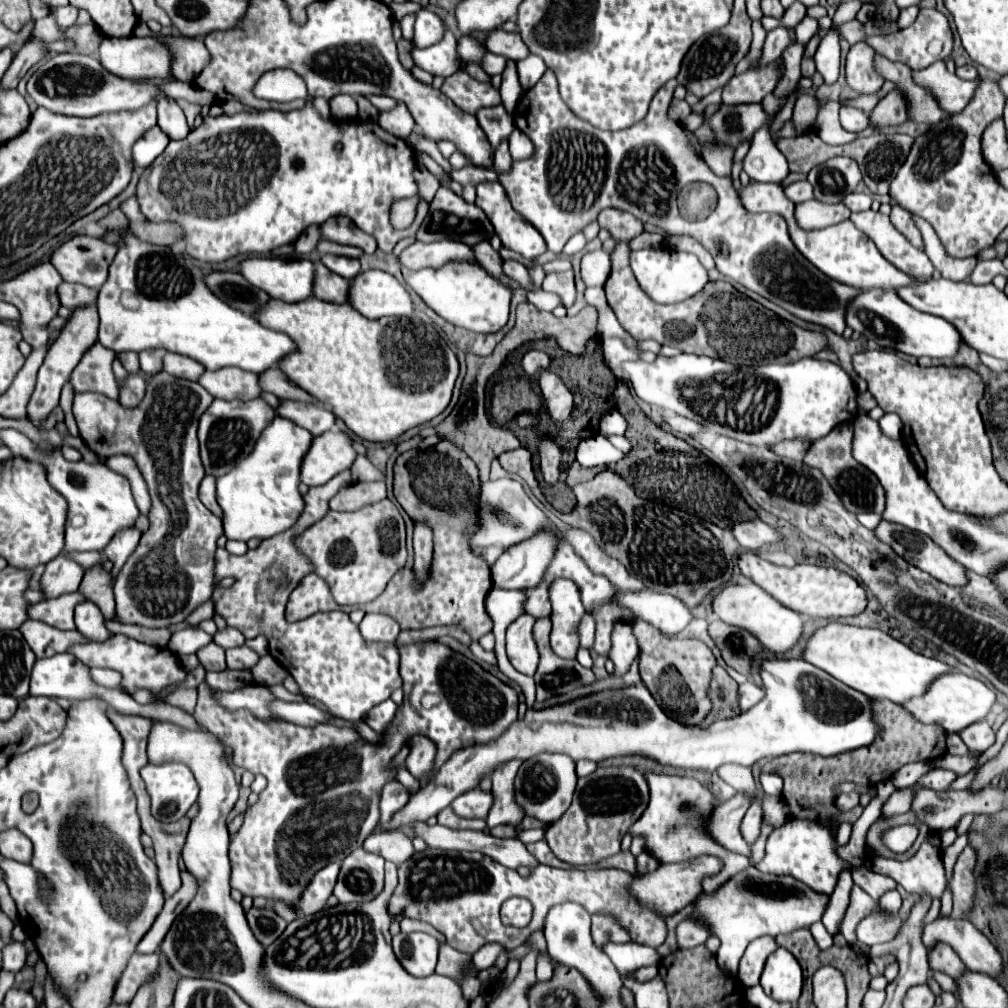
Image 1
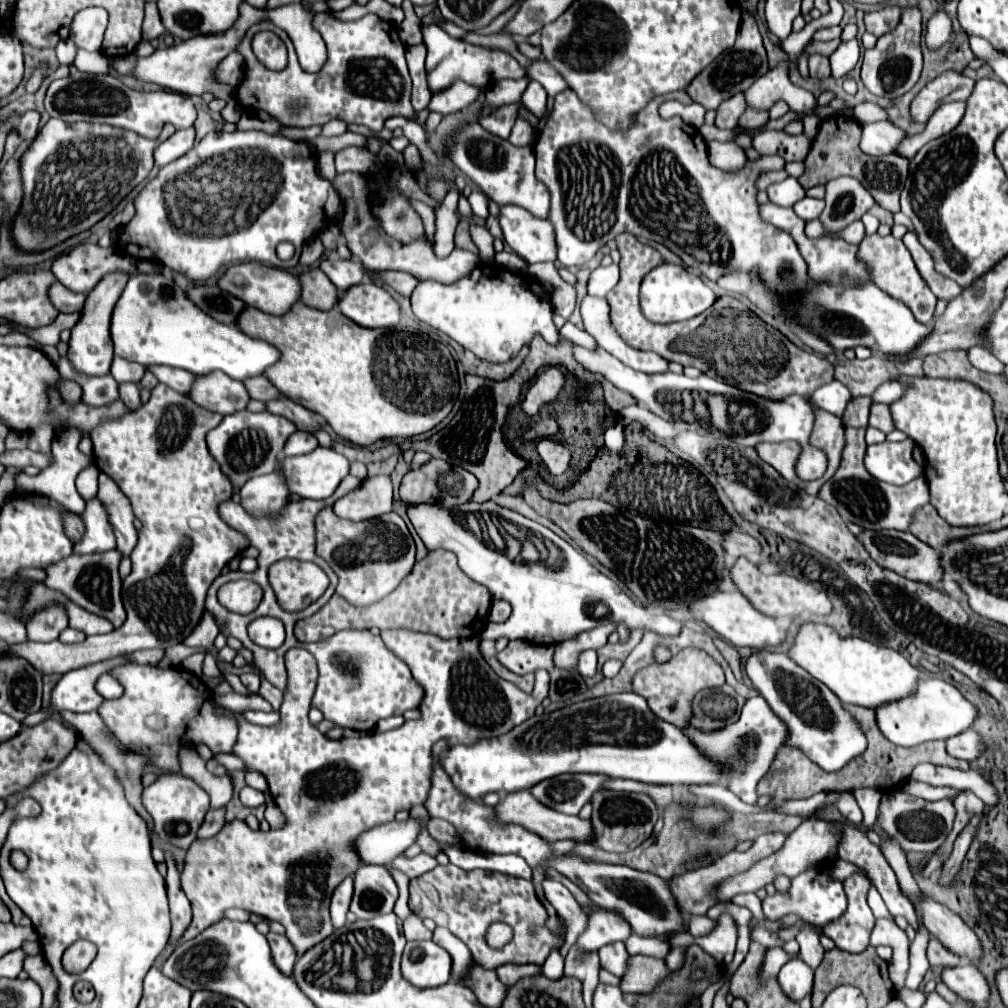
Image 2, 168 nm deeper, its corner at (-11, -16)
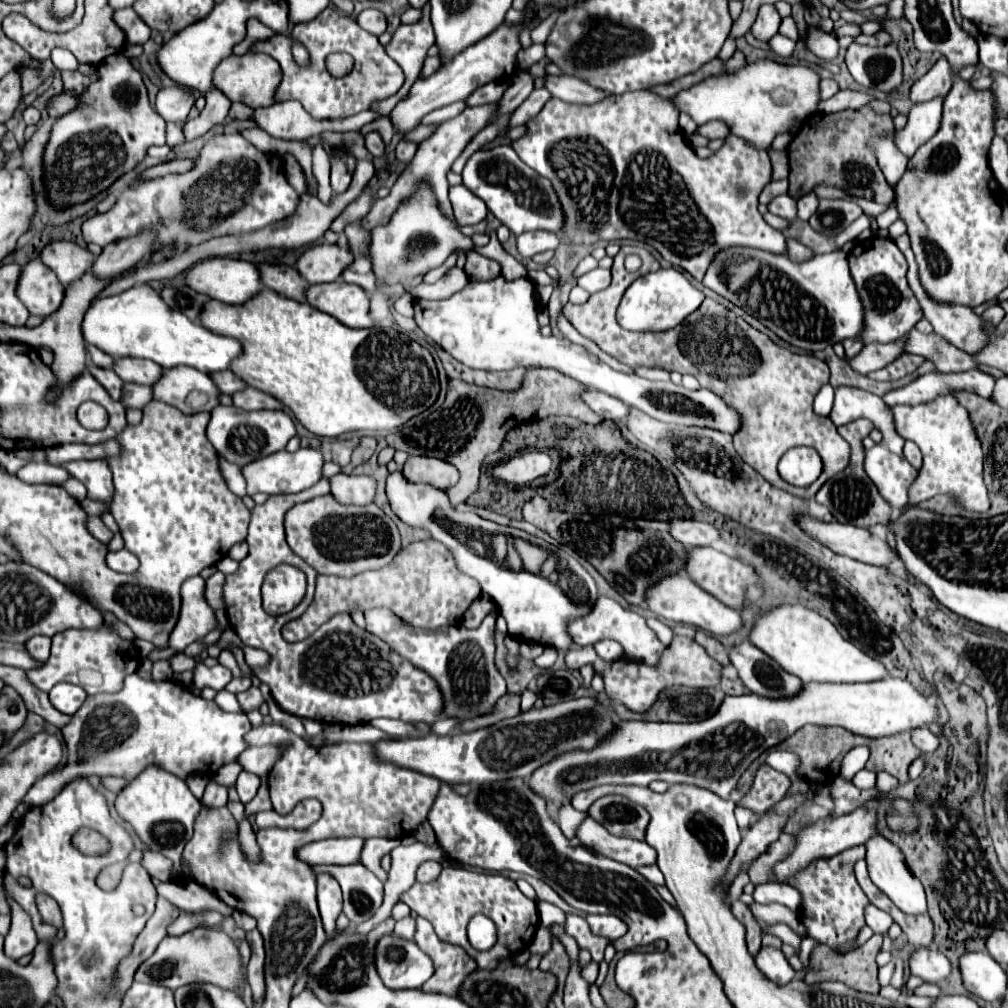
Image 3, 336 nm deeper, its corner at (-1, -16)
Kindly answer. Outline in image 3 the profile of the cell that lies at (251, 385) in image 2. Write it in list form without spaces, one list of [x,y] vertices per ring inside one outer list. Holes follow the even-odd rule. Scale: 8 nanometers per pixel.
[[[231,370],[215,372],[215,374],[211,374],[211,378],[213,378],[213,382],[217,384],[217,388],[219,388],[223,394],[241,392],[241,390],[245,390],[245,386],[247,386],[247,384],[245,384],[237,374],[233,374]]]

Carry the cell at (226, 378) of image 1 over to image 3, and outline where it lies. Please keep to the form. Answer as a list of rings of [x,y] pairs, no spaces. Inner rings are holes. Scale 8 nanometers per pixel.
[[[169,368],[163,372],[161,380],[153,386],[153,396],[179,408],[183,414],[211,412],[219,406],[219,388],[213,384],[211,376],[197,372],[193,368]],[[191,394],[195,398],[205,396],[205,402],[191,402]]]

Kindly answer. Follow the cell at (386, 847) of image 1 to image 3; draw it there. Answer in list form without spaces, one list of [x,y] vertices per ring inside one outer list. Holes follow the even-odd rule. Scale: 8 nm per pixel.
[[[423,862],[419,868],[417,868],[417,880],[419,882],[431,882],[439,876],[441,872],[441,864],[439,862]]]

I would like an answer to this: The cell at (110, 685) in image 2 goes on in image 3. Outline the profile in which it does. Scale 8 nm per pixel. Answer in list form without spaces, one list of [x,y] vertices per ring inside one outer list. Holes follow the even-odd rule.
[[[103,624],[99,630],[65,630],[53,636],[51,658],[43,668],[28,670],[27,677],[37,688],[49,692],[59,682],[81,686],[89,696],[101,692],[119,692],[123,678],[139,666],[139,652],[129,640],[121,640]]]

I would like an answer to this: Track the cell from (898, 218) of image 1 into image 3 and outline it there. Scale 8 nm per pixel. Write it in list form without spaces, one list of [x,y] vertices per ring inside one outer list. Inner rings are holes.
[[[903,234],[903,236],[895,238],[895,244],[897,244],[897,248],[903,252],[903,256],[907,258],[907,264],[909,264],[909,272],[907,272],[909,286],[911,286],[913,294],[917,296],[925,318],[933,324],[933,330],[935,330],[937,334],[945,336],[945,338],[947,338],[951,344],[955,344],[957,348],[969,352],[969,354],[979,352],[979,350],[987,344],[987,334],[981,332],[981,330],[983,330],[983,328],[981,328],[981,318],[979,318],[969,306],[961,306],[961,304],[959,304],[959,306],[957,306],[957,304],[937,304],[937,302],[925,292],[925,288],[921,288],[921,280],[919,280],[919,276],[917,276],[917,262],[915,262],[913,252],[911,252],[911,246],[909,246],[909,236]]]

